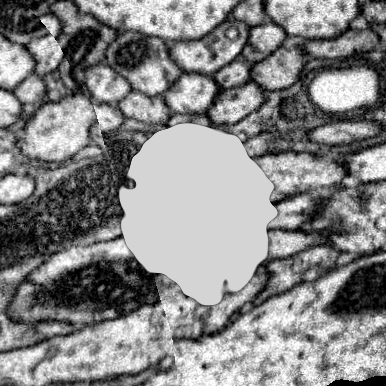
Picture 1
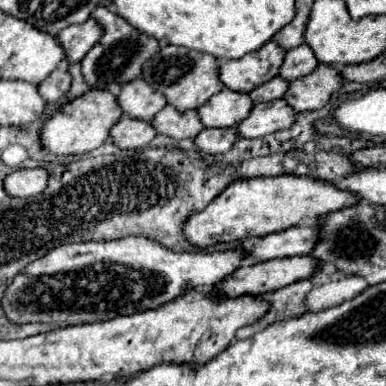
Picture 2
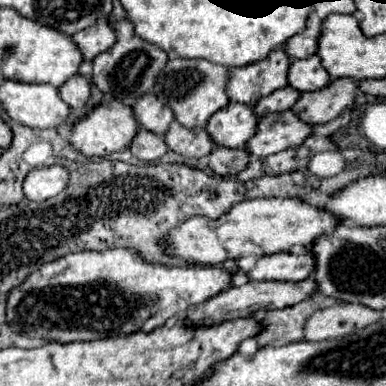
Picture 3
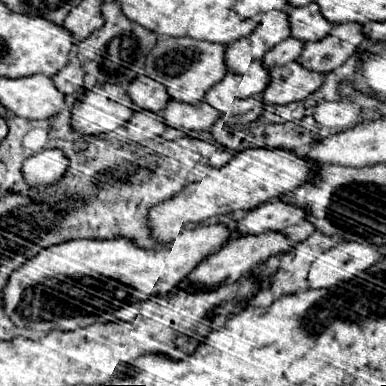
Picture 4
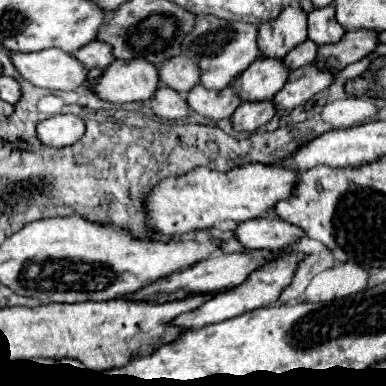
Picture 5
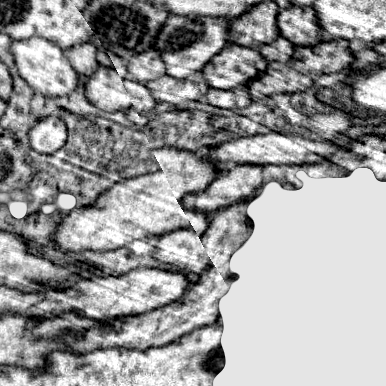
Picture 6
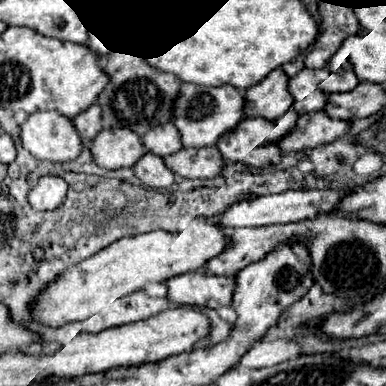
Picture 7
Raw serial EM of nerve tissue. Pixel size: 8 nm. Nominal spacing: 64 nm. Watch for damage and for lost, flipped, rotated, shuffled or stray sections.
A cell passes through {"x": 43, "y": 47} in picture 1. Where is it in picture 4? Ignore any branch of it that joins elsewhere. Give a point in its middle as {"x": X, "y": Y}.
{"x": 85, "y": 19}

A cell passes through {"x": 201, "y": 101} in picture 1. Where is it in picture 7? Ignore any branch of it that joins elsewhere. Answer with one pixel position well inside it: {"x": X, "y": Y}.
{"x": 247, "y": 143}

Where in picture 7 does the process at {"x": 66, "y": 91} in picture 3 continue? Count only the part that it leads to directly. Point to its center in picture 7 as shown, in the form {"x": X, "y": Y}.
{"x": 89, "y": 124}

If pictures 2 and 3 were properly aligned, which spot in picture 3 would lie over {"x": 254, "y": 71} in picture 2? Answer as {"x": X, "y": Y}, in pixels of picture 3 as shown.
{"x": 253, "y": 82}

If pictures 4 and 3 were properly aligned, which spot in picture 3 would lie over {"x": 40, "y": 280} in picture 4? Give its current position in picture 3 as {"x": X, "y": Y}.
{"x": 36, "y": 291}

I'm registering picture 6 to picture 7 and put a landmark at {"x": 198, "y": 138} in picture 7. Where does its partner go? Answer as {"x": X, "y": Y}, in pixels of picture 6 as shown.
{"x": 189, "y": 64}

